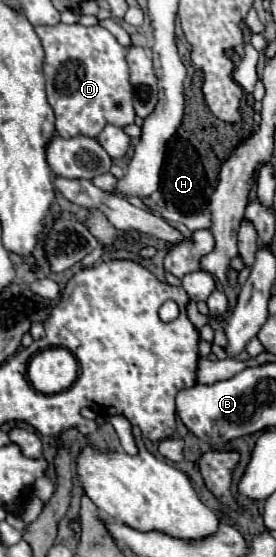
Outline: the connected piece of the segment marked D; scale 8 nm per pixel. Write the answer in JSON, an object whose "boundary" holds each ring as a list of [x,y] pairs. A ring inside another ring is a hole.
{"boundary":[[[55,24],[55,26],[37,26],[35,28],[43,50],[45,50],[45,62],[43,62],[43,74],[47,80],[47,100],[55,112],[55,130],[63,138],[71,136],[91,136],[97,138],[97,134],[103,130],[105,124],[115,124],[119,128],[135,122],[135,110],[131,102],[131,86],[129,86],[129,68],[125,62],[127,50],[115,40],[115,36],[105,30],[103,26],[81,26],[81,24]]]}

